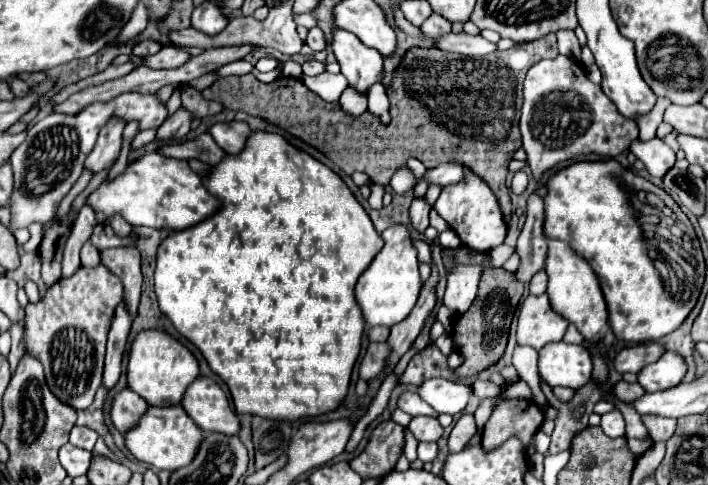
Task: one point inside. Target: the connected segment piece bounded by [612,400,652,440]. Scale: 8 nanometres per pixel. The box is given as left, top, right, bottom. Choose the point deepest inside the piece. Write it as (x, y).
(635, 428)

